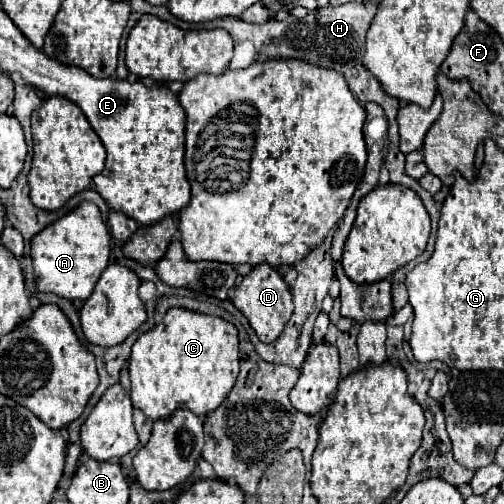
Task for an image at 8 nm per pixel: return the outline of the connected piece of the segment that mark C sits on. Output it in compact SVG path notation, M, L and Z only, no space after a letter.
M170 308L162 324L134 342L128 370L132 380L132 404L148 418L168 418L178 408L204 416L216 410L236 384L240 372L238 330L222 318Z

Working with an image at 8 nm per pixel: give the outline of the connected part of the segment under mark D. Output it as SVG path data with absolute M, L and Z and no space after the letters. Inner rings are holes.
M258 264L252 268L252 272L248 276L242 278L240 286L234 292L232 298L234 306L248 318L250 326L254 328L254 332L258 334L258 338L262 342L272 342L280 336L280 332L284 330L286 322L292 316L292 294L290 294L290 286L284 282L284 278L268 264Z

